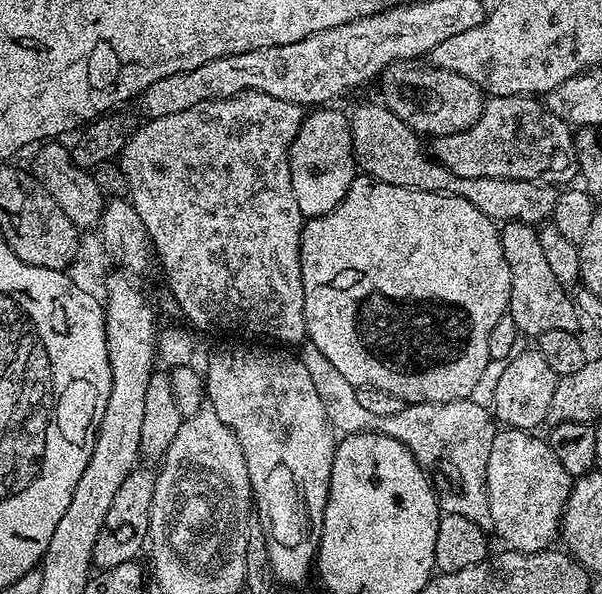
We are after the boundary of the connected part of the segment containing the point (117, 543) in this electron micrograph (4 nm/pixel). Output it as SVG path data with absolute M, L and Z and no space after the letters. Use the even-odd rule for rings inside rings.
M137 468L130 472L130 476L126 476L122 488L118 488L110 504L110 512L106 512L102 532L98 532L98 540L94 544L92 565L97 571L118 568L118 564L126 564L141 557L140 549L145 549L148 541L150 504L154 500L155 483L156 474L153 471Z

